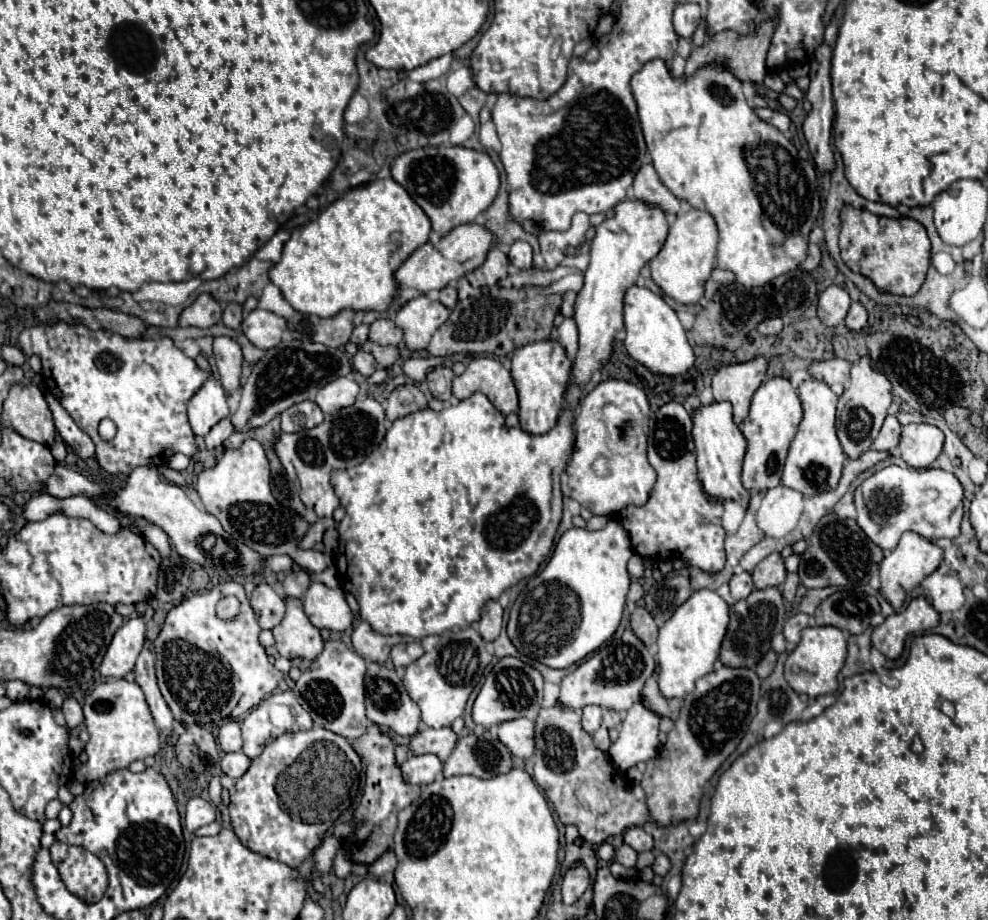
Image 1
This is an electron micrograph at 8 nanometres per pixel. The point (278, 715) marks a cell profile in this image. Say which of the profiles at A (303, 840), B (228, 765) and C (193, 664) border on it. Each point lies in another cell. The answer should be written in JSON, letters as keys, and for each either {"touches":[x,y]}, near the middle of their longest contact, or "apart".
{"A":{"touches":[280,736]},"B":{"touches":[246,755]},"C":{"touches":[261,701]}}

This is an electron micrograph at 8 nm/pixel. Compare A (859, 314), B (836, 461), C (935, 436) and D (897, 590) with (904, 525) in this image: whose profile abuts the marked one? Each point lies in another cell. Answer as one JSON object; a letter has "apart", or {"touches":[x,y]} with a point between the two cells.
{"A":"apart","B":"apart","C":{"touches":[918,468]},"D":{"touches":[901,537]}}

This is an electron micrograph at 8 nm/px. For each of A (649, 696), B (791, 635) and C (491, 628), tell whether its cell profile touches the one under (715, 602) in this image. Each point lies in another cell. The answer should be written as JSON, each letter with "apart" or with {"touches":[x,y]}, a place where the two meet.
{"A":{"touches":[661,691]},"B":"apart","C":"apart"}

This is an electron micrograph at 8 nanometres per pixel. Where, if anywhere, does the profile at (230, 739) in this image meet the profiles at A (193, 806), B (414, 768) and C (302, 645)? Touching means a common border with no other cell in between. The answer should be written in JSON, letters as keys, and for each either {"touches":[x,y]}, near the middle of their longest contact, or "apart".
{"A":"apart","B":"apart","C":"apart"}

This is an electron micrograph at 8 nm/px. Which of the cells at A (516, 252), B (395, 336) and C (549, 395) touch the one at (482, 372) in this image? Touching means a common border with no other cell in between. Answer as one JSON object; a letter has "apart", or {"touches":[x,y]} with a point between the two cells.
{"A":"apart","B":"apart","C":{"touches":[515,388]}}

